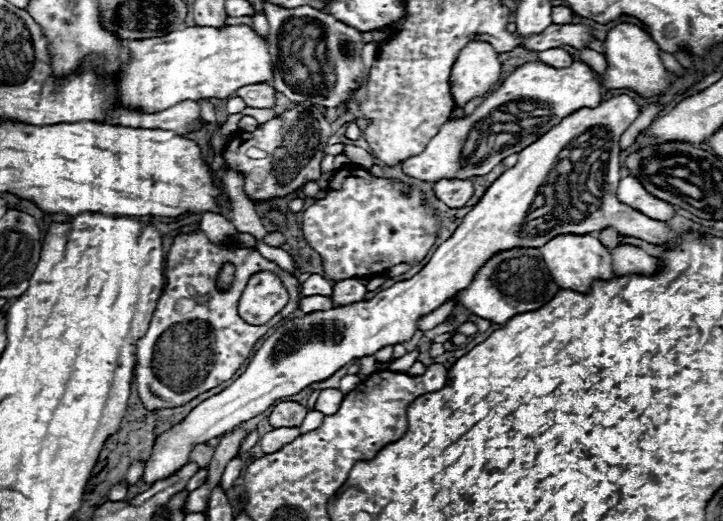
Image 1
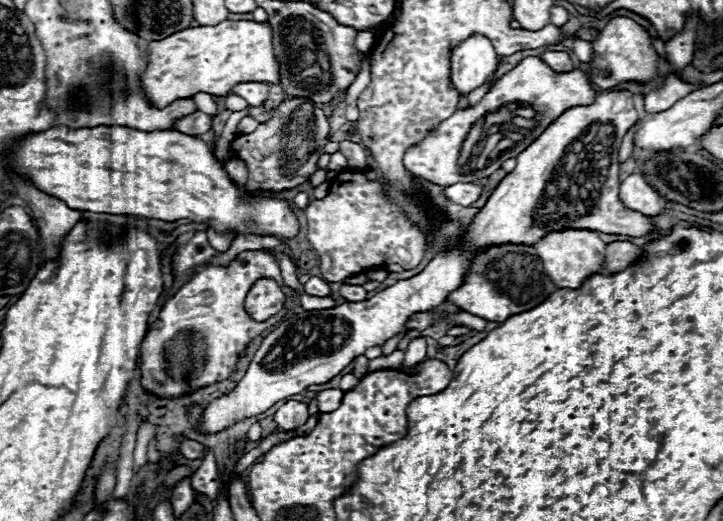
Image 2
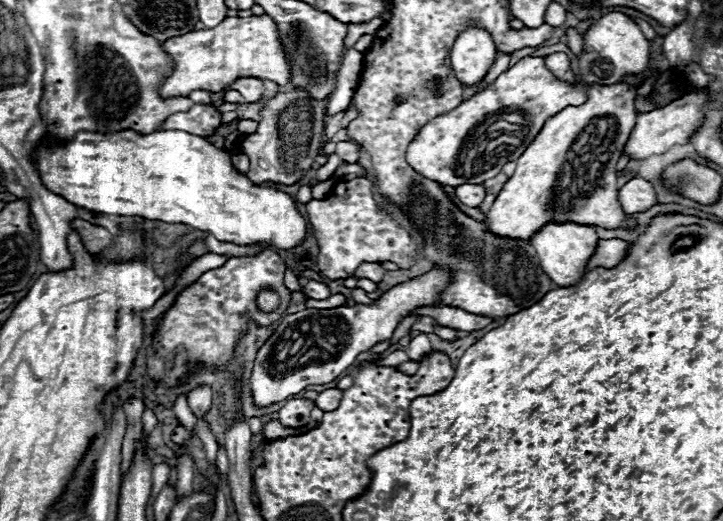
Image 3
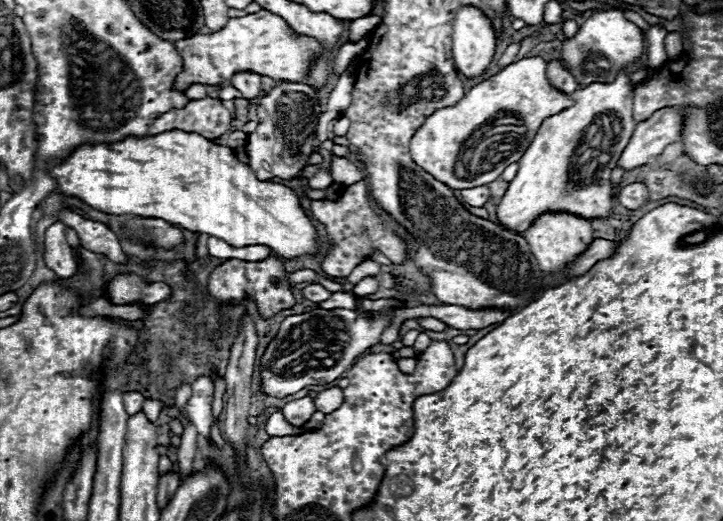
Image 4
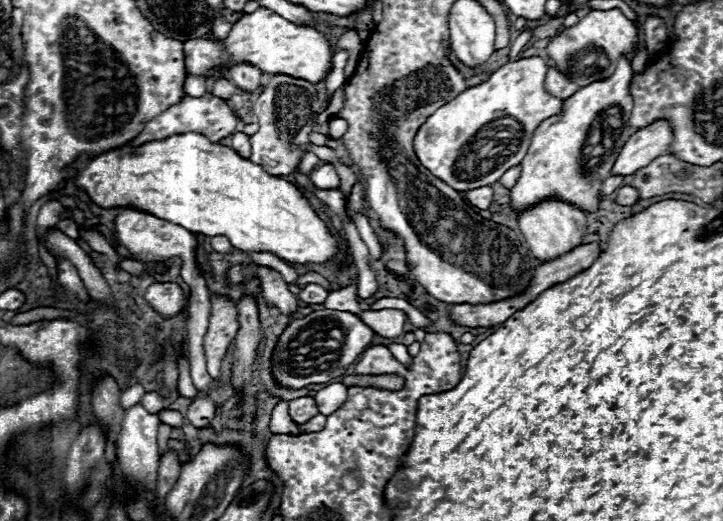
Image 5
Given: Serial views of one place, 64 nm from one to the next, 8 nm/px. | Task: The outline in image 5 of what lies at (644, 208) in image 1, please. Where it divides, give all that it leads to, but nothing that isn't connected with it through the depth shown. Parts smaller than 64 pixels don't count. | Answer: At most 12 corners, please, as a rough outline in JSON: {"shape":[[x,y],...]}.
{"shape":[[632,186],[616,190],[616,204],[632,206],[638,200],[638,190]]}

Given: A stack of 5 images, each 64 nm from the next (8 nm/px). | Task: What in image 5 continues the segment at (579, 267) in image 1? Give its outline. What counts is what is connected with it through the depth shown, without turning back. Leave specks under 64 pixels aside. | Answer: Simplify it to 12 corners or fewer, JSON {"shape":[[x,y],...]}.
{"shape":[[548,198],[518,216],[530,252],[544,262],[574,250],[586,212]]}

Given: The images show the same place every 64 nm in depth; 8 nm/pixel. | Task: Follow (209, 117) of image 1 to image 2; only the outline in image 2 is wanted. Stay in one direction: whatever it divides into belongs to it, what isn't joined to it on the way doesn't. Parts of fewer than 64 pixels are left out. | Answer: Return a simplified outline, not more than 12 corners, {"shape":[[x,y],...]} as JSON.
{"shape":[[194,94],[198,110],[214,116],[218,112],[210,94]]}

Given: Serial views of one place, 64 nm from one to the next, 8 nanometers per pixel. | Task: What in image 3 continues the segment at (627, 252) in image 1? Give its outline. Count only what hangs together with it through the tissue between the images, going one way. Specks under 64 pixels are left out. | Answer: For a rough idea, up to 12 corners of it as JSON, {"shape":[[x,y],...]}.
{"shape":[[598,240],[586,270],[616,266],[624,258],[628,242]]}

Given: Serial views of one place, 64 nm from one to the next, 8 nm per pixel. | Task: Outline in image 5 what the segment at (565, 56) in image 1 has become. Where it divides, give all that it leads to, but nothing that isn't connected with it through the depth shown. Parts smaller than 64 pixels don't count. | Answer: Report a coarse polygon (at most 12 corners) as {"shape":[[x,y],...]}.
{"shape":[[554,68],[546,74],[546,92],[566,100],[578,86]]}

